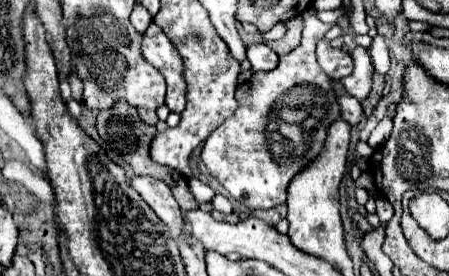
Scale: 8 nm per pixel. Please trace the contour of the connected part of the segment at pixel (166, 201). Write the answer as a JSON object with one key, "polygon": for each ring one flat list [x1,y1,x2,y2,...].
{"polygon":[[135,175,131,179,131,187,157,213,157,217,171,229,171,233,177,235,181,229,181,223,183,223,183,215,171,193,171,187,149,175]]}

